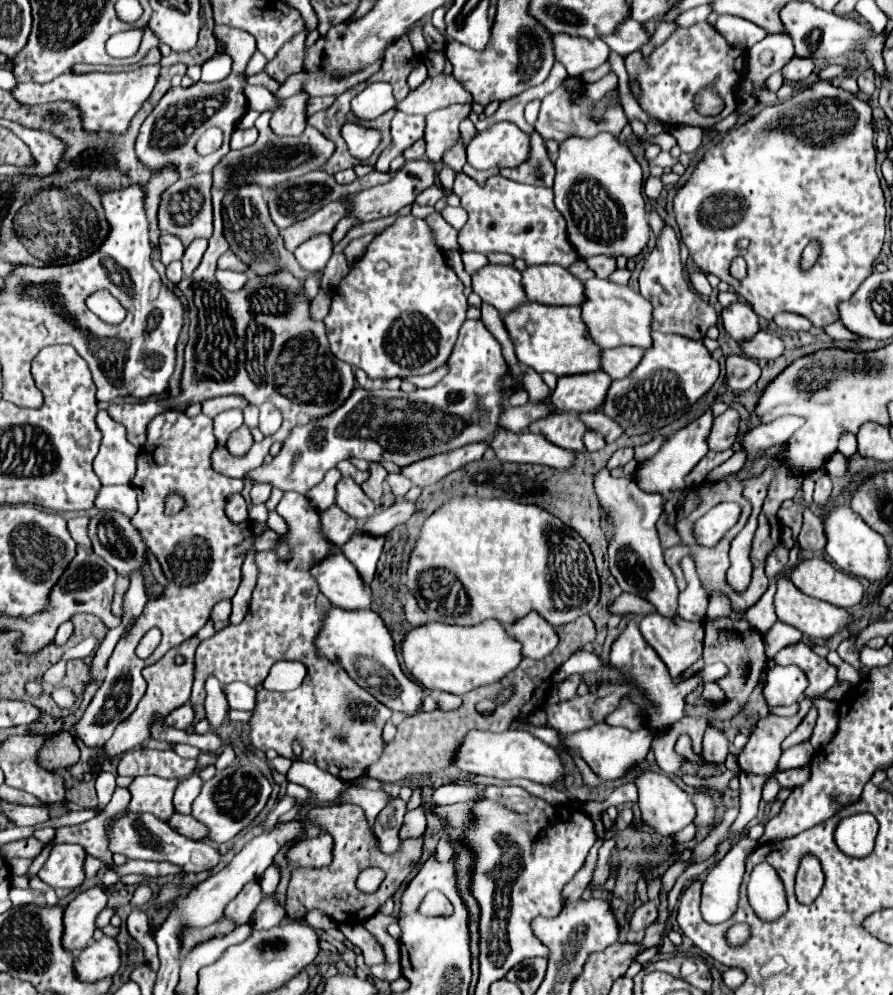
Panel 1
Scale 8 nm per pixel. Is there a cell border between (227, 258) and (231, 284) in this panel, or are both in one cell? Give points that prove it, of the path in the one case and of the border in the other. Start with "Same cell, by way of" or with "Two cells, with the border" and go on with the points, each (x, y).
Two cells, with the border (218, 269), (230, 269), (236, 272), (248, 274)

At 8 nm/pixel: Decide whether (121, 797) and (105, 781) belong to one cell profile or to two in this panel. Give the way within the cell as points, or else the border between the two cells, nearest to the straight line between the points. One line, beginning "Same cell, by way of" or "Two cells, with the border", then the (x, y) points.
Two cells, with the border (104, 811), (104, 808), (106, 808), (108, 802), (112, 800), (114, 790), (116, 790), (116, 788), (118, 787)

